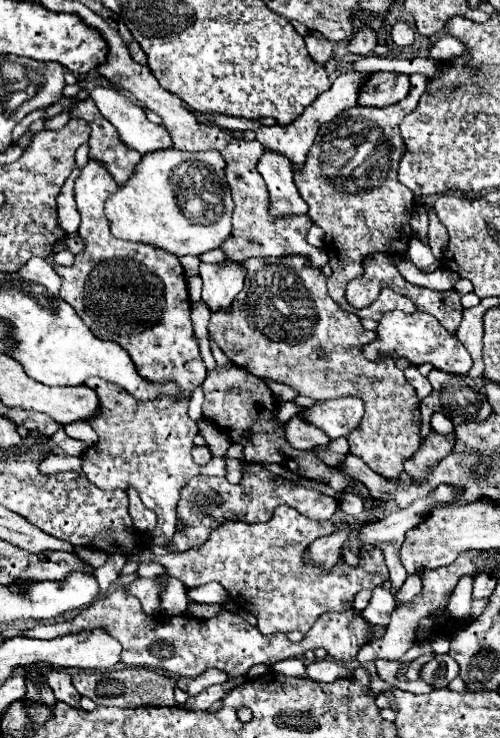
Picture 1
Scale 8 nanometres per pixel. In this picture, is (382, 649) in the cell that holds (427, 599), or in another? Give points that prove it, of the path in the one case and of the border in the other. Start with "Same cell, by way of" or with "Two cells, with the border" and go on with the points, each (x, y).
Same cell, by way of (406, 623)

